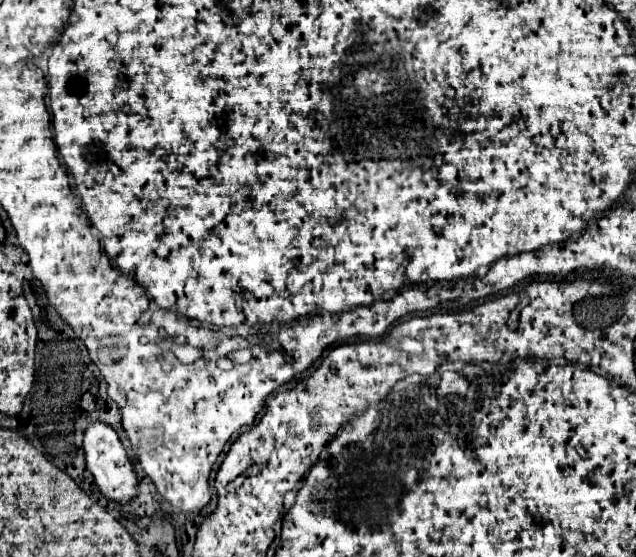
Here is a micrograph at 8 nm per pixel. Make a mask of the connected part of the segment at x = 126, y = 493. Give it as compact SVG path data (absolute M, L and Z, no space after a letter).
M92 421L86 431L84 431L84 451L86 451L86 467L90 469L90 473L94 475L96 485L100 487L100 491L110 497L116 499L120 503L128 503L132 497L136 497L136 473L132 469L132 461L126 455L124 445L120 443L116 431L100 421Z

